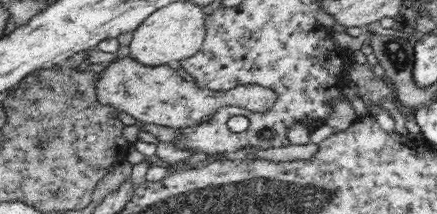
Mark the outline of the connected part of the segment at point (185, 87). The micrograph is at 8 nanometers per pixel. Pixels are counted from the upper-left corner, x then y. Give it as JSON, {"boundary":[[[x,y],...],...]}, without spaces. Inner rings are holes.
{"boundary":[[[131,57],[109,62],[97,78],[97,99],[103,105],[111,105],[137,119],[139,124],[151,123],[169,128],[187,128],[211,120],[221,107],[235,106],[253,112],[265,112],[273,108],[277,93],[259,85],[241,85],[227,91],[209,90],[193,81],[183,79],[174,65],[145,66]]]}

